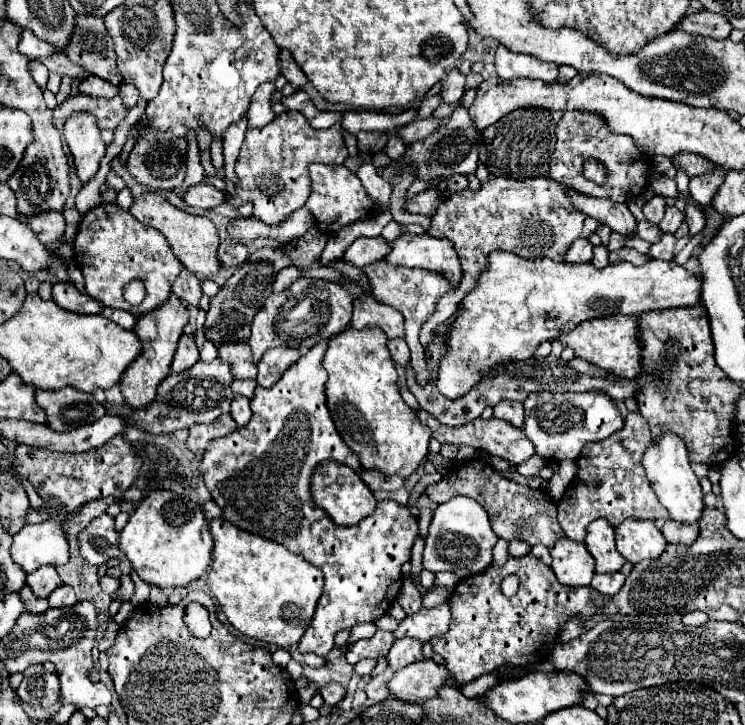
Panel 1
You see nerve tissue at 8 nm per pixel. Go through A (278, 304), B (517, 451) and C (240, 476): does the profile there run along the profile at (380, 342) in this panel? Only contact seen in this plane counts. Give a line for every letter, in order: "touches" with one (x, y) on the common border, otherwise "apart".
A: touches (340, 332)
B: touches (421, 423)
C: touches (330, 412)

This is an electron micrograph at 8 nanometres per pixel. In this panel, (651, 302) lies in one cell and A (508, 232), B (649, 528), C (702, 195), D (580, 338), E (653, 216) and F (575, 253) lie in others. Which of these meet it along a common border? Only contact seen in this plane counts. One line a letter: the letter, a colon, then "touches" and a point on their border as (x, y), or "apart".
A: touches (511, 252)
B: apart
C: apart
D: touches (597, 317)
E: apart
F: touches (577, 263)

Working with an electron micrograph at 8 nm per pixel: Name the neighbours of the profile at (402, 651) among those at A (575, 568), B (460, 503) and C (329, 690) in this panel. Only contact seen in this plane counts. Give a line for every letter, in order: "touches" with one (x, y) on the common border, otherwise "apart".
A: apart
B: apart
C: apart

